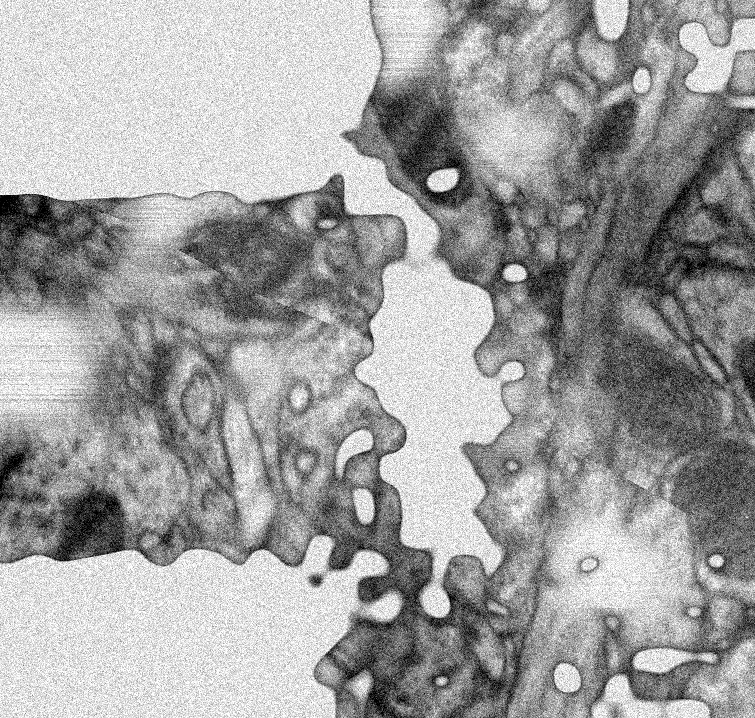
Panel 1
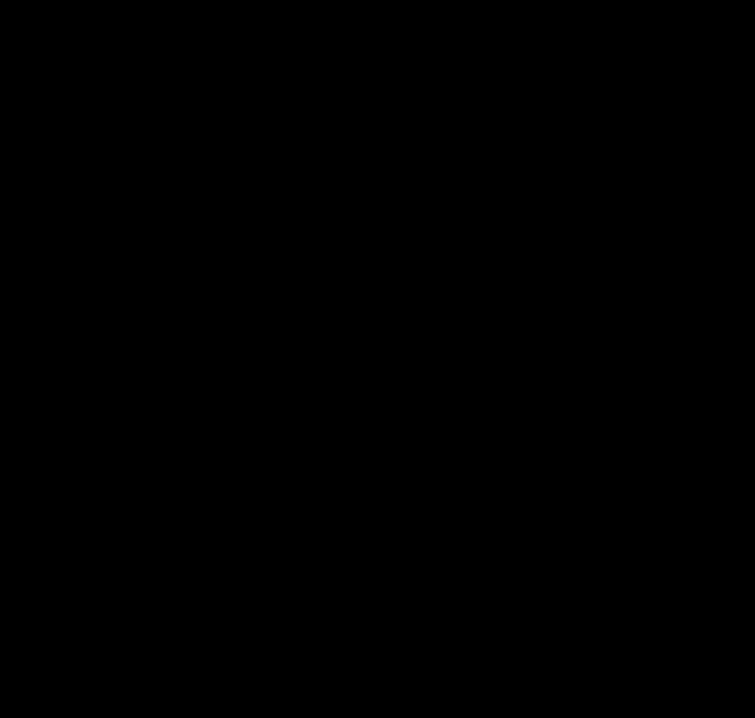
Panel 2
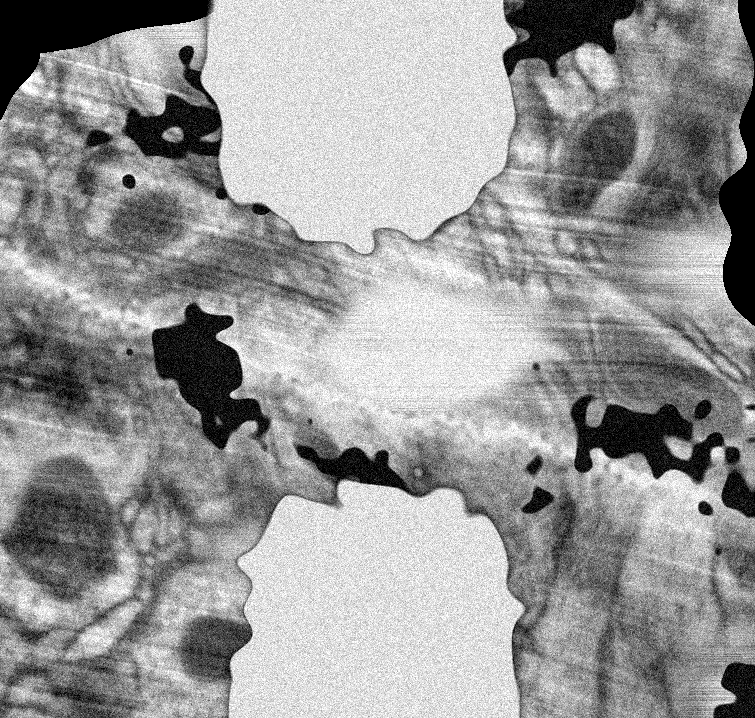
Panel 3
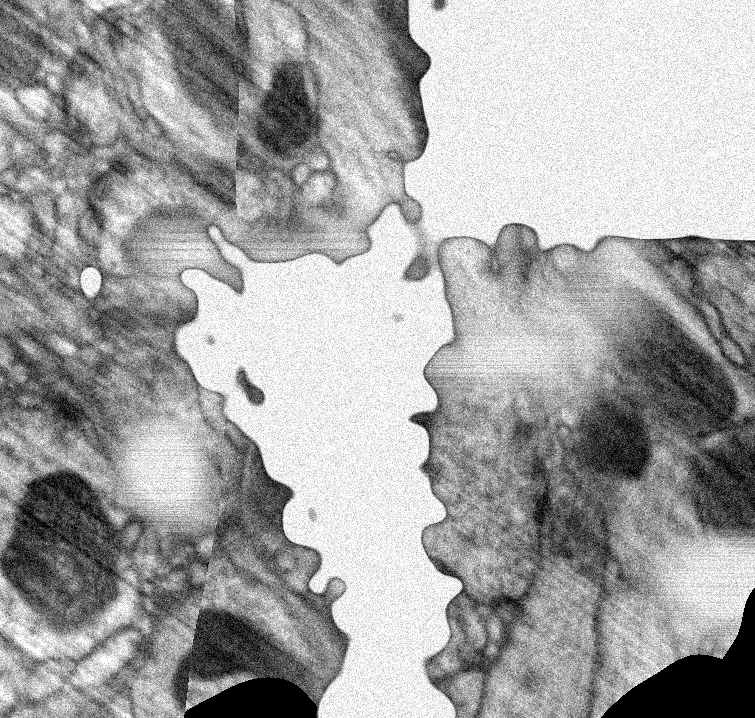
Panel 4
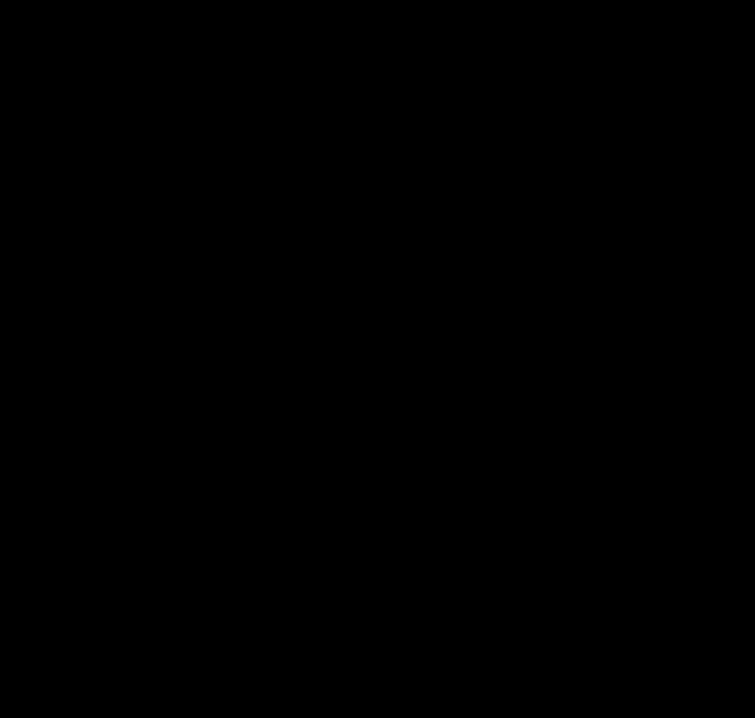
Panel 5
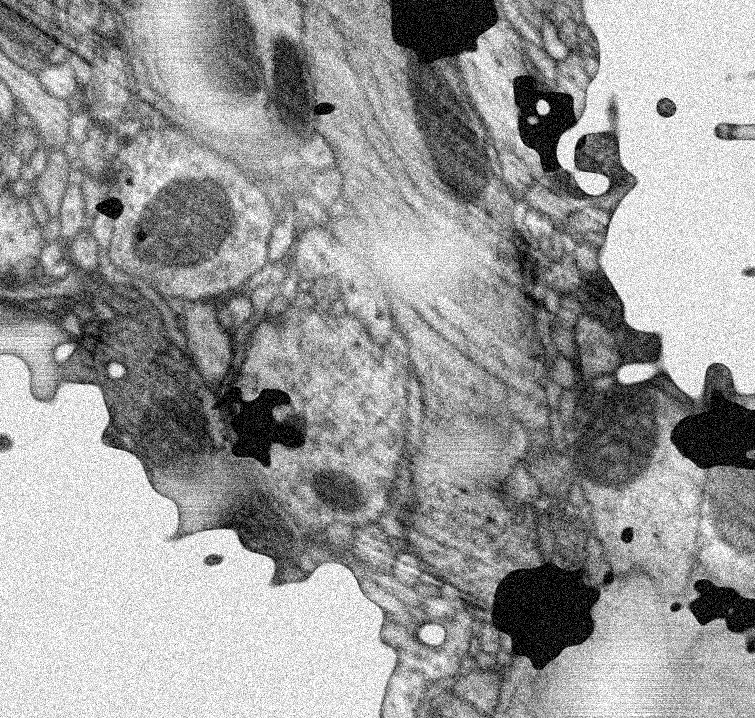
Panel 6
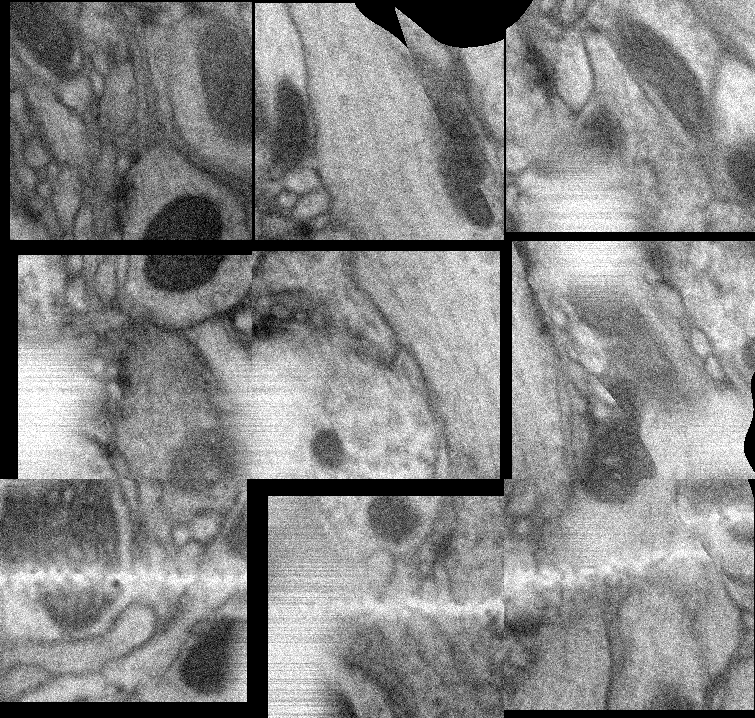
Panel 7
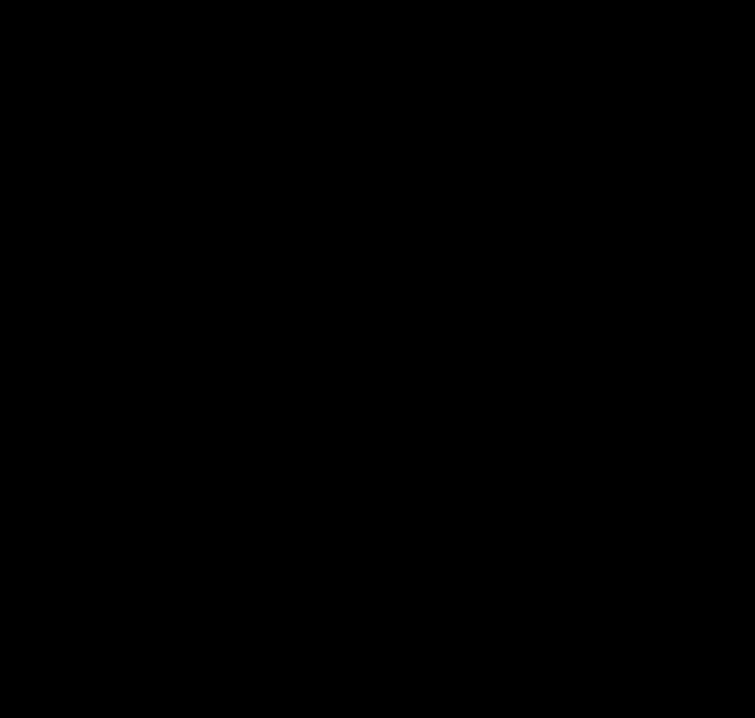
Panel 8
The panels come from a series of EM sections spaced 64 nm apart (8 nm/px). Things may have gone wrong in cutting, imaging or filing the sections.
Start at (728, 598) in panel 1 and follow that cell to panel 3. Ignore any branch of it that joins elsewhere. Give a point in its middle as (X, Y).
(741, 632)

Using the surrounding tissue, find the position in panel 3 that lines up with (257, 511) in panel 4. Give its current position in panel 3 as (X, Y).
(252, 515)

